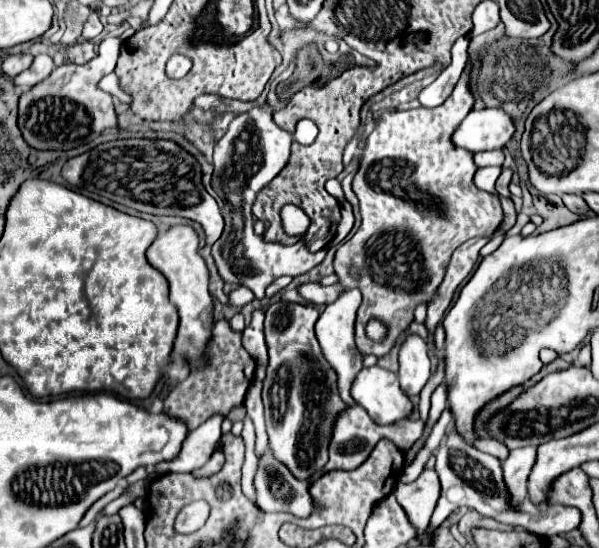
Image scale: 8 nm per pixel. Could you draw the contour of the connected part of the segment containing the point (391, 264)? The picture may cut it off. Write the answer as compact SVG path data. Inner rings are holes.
M471 65L465 67L465 71L463 71L463 75L461 75L457 87L453 89L451 97L449 97L443 105L439 105L439 107L435 107L435 109L417 107L417 109L407 109L407 111L385 111L385 113L381 115L381 119L377 121L375 129L371 131L371 135L369 135L367 141L365 141L365 151L363 151L363 155L361 155L361 159L359 159L359 169L357 169L355 179L353 179L353 191L355 191L355 195L357 195L357 199L359 199L359 203L361 203L361 219L363 219L363 221L361 221L361 227L357 229L357 233L355 233L349 241L345 241L336 251L333 267L339 281L331 286L306 283L297 287L299 294L315 305L328 305L334 302L345 289L353 289L353 287L359 287L359 289L361 289L363 301L361 301L361 307L359 307L359 311L357 311L357 321L355 321L355 343L357 343L357 347L359 347L359 351L361 351L363 355L377 355L377 357L383 357L385 353L389 353L389 349L395 345L397 337L401 337L401 335L409 329L409 323L413 321L413 309L415 309L415 305L417 305L417 303L427 303L427 301L433 297L433 293L437 291L439 283L443 281L443 271L445 271L445 267L447 267L447 263L449 263L449 259L451 259L451 253L453 253L461 243L465 243L465 241L471 239L471 237L489 237L489 235L499 227L499 223L503 221L503 209L501 209L499 197L497 197L495 193L487 193L487 191L477 189L475 183L473 183L473 175L475 175L475 171L477 171L477 167L471 163L471 155L473 155L473 153L467 153L467 151L463 151L463 149L459 149L459 147L451 147L451 131L455 131L455 127L461 123L461 119L465 119L465 115L467 115L467 113L471 111L471 107L473 107L473 95L471 95L471 91L469 91L469 73L471 73ZM349 265L355 265L355 267L361 271L361 279L359 279L359 281L355 281L355 279L349 277L349 273L347 273L347 267L349 267ZM371 319L379 319L379 321L387 327L387 337L385 337L385 339L373 341L373 339L367 337L365 327L367 327L367 323L369 323Z

